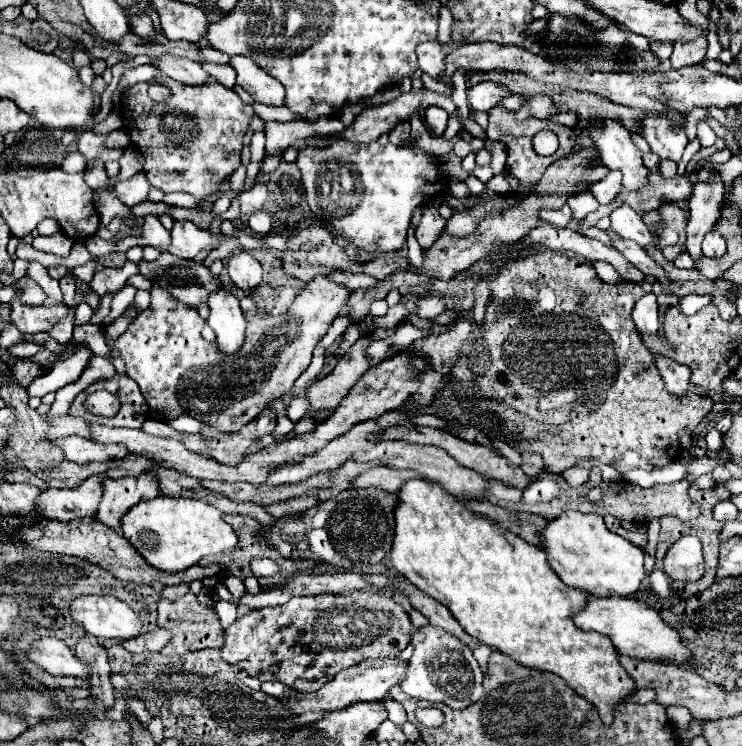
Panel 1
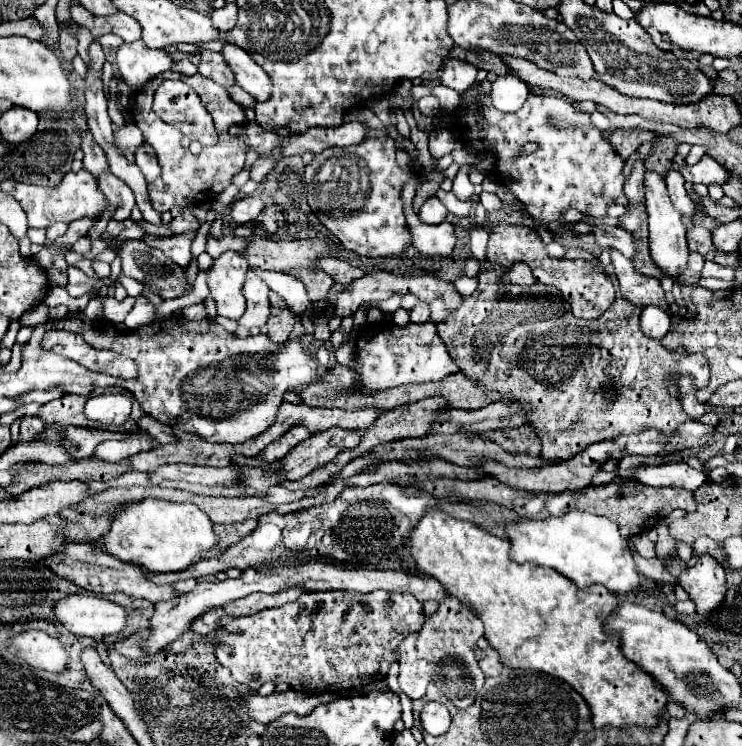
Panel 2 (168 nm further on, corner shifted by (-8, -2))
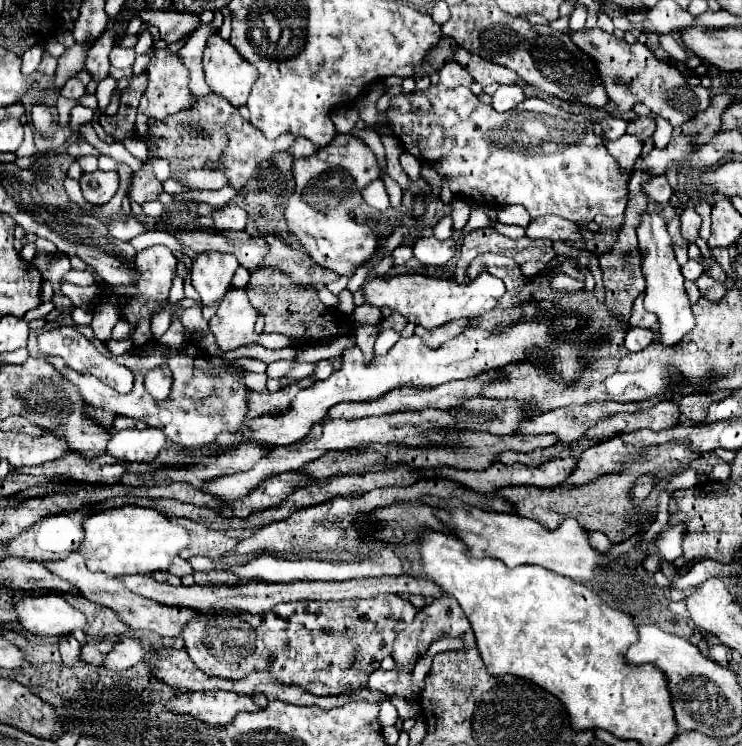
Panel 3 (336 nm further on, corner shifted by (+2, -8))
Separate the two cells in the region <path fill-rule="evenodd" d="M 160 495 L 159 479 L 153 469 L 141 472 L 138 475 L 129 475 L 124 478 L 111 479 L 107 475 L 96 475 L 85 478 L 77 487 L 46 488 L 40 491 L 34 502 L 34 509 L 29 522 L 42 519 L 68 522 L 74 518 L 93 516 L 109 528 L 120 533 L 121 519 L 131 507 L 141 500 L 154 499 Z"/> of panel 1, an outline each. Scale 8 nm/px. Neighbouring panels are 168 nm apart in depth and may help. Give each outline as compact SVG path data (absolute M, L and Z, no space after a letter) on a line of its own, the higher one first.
M153 469L138 475L111 479L101 475L103 495L96 509L95 519L120 533L121 519L131 507L141 500L154 499L160 495L159 479Z
M93 475L77 487L51 487L40 491L29 522L42 519L68 522L74 518L95 517L103 495L100 479L100 475Z

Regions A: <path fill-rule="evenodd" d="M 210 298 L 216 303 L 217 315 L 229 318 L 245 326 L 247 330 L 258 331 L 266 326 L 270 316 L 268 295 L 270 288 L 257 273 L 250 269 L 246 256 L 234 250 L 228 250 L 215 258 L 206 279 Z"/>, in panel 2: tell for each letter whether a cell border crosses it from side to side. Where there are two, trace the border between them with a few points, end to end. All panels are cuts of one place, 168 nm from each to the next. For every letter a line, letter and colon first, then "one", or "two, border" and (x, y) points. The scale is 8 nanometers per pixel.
A: two, border (249, 268), (245, 273), (242, 286), (245, 308), (238, 322)

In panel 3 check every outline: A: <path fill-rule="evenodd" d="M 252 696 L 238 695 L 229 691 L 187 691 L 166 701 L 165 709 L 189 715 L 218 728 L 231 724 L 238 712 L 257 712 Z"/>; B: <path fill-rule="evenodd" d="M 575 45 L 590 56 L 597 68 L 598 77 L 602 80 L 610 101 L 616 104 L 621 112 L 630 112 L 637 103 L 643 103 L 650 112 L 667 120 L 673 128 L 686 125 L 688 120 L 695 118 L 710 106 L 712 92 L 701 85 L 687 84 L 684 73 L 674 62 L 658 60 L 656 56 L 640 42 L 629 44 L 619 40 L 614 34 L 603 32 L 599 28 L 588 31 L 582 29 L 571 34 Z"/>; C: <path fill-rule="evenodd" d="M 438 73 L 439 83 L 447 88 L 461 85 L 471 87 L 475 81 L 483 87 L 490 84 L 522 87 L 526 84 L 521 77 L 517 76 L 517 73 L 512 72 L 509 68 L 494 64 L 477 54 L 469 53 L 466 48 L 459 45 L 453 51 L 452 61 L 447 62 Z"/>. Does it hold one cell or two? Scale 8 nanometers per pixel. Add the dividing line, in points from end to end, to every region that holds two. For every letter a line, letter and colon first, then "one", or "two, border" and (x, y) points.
A: one
B: one
C: two, border (452, 61), (454, 60), (458, 63), (475, 80)

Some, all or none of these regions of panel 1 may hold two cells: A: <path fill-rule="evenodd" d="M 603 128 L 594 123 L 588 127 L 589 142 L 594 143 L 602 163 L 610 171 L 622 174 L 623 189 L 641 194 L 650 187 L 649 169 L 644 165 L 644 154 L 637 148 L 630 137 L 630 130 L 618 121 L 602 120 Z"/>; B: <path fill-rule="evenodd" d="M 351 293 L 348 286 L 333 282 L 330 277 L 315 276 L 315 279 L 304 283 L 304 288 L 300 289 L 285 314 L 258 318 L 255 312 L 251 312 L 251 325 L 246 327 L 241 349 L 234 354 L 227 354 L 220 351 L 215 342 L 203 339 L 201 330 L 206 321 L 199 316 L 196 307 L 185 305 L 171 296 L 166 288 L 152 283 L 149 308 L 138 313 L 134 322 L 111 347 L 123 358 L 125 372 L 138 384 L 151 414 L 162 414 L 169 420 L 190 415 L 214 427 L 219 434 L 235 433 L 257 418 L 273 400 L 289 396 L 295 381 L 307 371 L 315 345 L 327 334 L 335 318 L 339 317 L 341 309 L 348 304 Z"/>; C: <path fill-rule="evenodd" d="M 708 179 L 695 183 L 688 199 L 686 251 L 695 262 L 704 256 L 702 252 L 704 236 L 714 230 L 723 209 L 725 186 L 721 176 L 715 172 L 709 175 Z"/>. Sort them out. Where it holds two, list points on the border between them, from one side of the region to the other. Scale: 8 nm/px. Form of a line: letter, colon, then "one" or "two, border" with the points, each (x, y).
A: one
B: one
C: one

